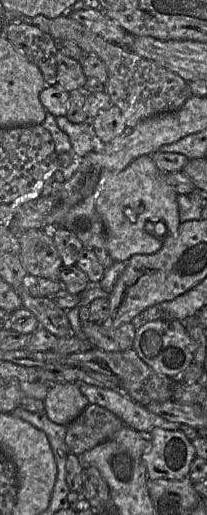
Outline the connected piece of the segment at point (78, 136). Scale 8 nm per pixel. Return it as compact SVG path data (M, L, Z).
M64 116L57 117L57 124L68 135L77 156L83 157L90 152L100 153L104 149L104 143L96 136L91 122L77 124Z

